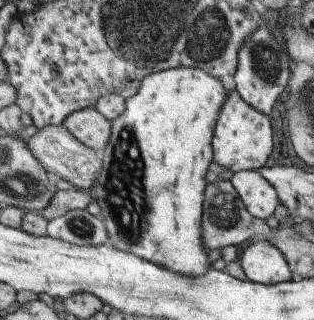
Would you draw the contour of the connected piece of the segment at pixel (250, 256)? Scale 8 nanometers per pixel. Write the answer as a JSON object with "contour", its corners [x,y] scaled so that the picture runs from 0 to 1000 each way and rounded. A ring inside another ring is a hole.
{"contour":[[[854,747],[799,753],[764,803],[787,866],[803,881],[876,888],[927,878],[917,809]]]}

